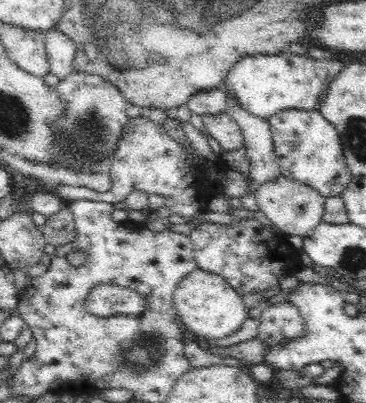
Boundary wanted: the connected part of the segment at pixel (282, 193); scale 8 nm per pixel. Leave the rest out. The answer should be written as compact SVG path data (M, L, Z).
M282 175L277 179L276 182L260 186L254 193L259 210L262 210L286 236L302 237L308 230L318 226L324 212L324 197L316 190L284 178Z

